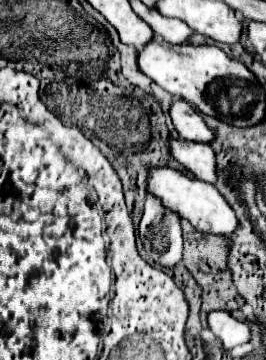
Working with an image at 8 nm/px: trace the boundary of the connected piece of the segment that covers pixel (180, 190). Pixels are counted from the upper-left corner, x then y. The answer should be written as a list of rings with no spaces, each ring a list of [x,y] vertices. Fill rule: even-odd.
[[[168,167],[152,169],[150,171],[150,179],[148,179],[148,193],[158,195],[162,199],[164,207],[178,211],[180,217],[188,219],[194,225],[196,231],[228,237],[238,227],[238,219],[236,219],[232,207],[218,193],[218,189],[214,185],[198,181],[198,179],[190,179],[188,175],[184,175],[184,173],[176,171],[176,169],[168,169]]]

